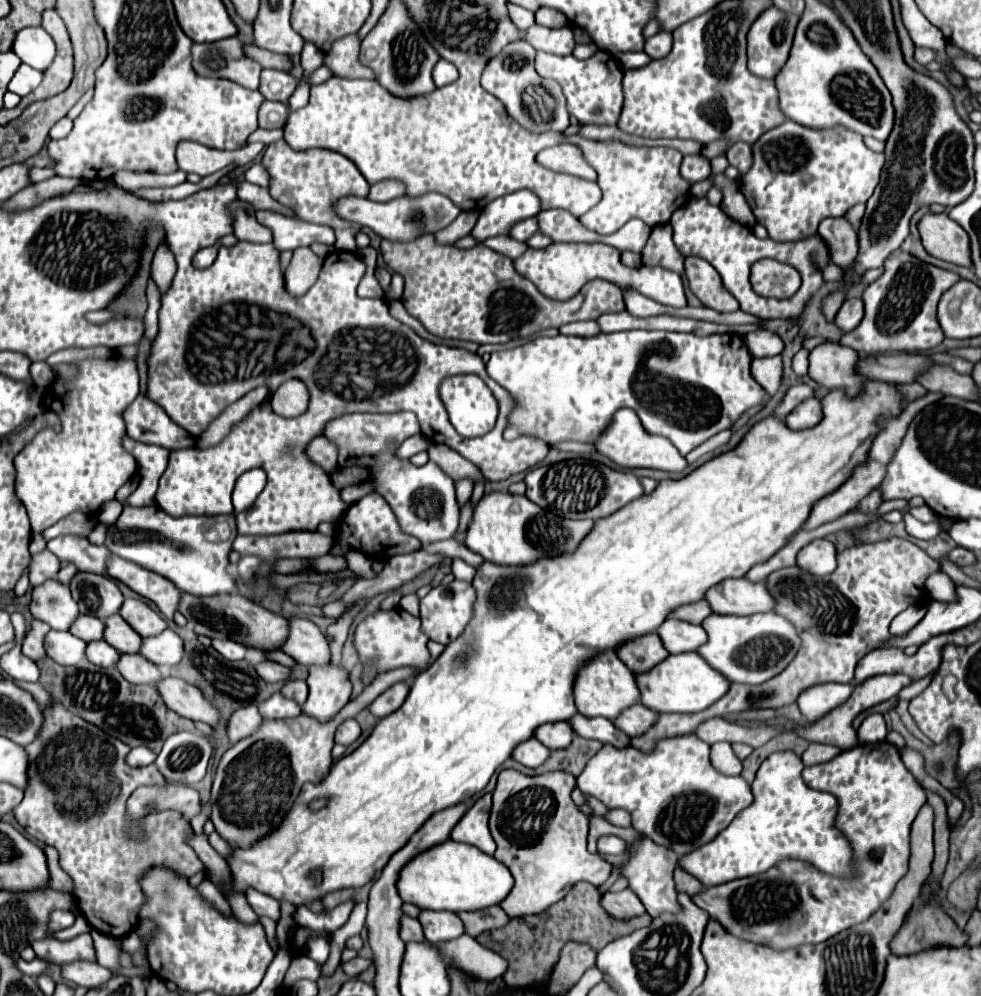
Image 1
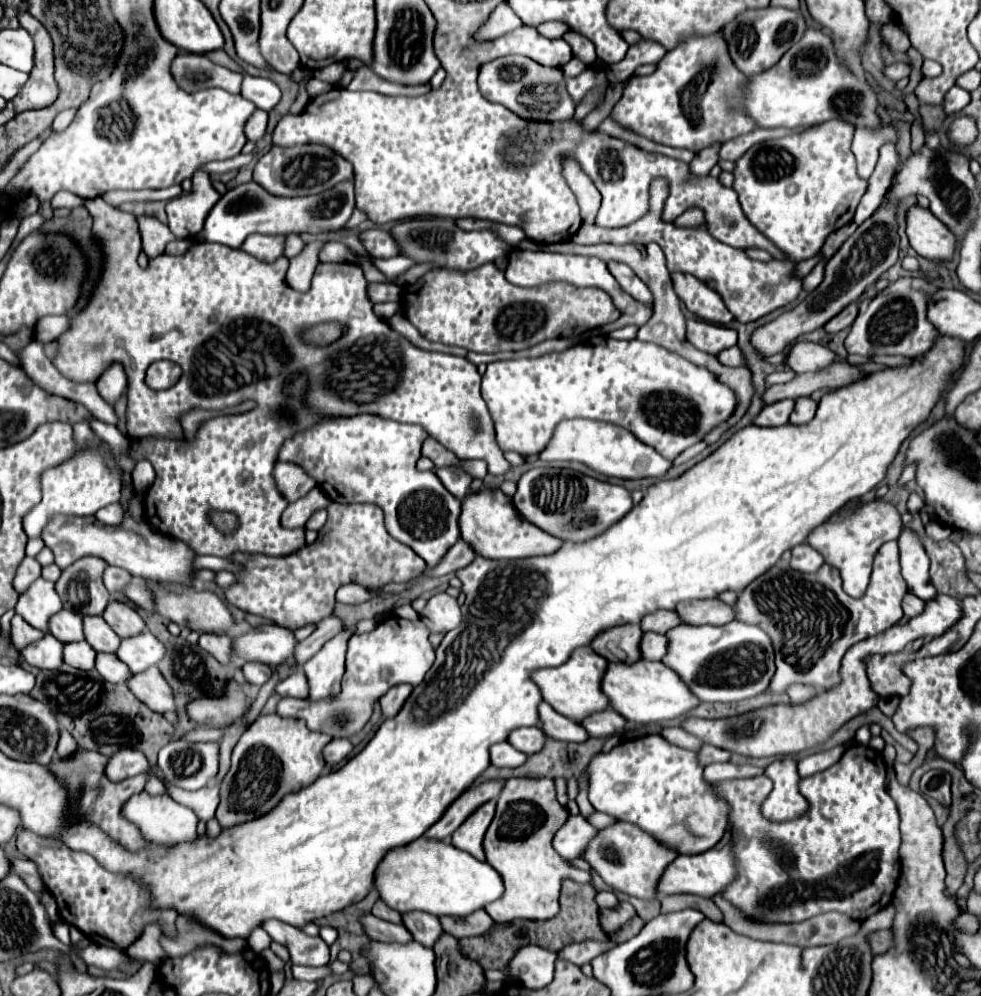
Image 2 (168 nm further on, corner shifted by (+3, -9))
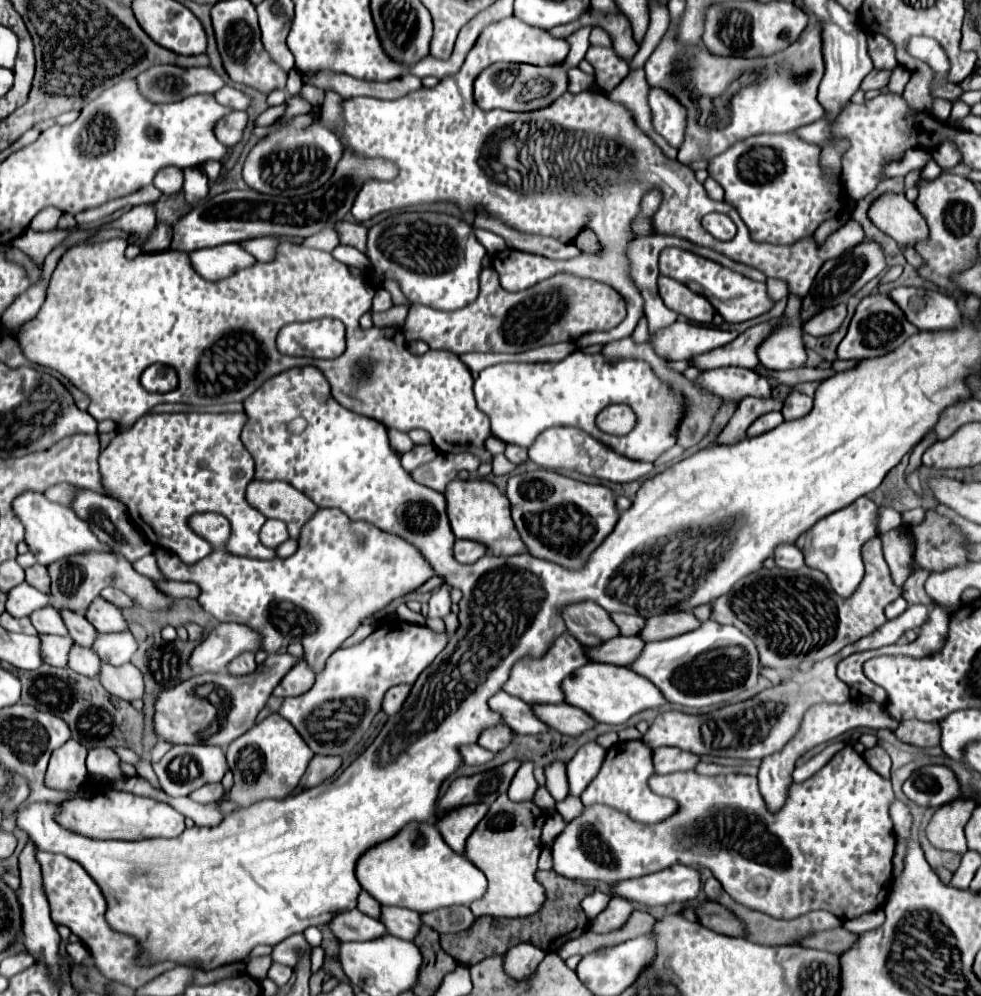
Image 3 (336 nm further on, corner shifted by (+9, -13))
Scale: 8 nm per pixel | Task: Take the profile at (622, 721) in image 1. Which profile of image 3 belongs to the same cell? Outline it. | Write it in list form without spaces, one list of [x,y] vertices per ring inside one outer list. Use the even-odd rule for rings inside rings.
[[[534,705],[538,717],[564,735],[580,735],[596,725],[596,721],[584,713],[582,709],[574,709],[572,705]]]

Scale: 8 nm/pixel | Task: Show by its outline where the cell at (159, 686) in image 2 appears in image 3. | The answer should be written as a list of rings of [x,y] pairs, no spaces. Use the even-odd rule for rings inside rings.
[[[132,663],[126,665],[100,665],[100,673],[98,673],[98,681],[102,683],[102,687],[116,695],[122,697],[126,701],[130,699],[142,699],[144,693],[144,681],[142,681],[142,673],[138,669],[134,669]]]

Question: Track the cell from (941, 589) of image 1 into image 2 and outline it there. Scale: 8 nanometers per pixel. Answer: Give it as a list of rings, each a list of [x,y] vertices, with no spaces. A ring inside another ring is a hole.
[[[902,531],[898,537],[900,545],[900,563],[902,563],[902,577],[908,583],[908,591],[920,597],[922,601],[934,599],[936,587],[932,585],[930,573],[928,573],[928,555],[924,553],[924,547],[920,539],[912,531]]]

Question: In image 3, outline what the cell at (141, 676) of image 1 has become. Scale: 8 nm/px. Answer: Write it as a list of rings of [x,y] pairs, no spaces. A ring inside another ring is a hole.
[[[74,643],[74,649],[70,649],[70,665],[68,669],[82,673],[86,677],[96,677],[100,669],[100,659],[92,649],[80,647]]]

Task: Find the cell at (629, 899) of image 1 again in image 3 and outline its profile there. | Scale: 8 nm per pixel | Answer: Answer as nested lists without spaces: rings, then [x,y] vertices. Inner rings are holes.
[[[612,897],[608,907],[590,923],[590,931],[594,933],[612,933],[618,931],[626,925],[626,921],[630,919],[630,913],[634,911],[634,903],[620,899],[620,897]]]

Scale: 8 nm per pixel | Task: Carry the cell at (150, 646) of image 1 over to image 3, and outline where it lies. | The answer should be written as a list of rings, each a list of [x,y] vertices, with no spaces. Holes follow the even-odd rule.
[[[130,631],[98,633],[92,645],[92,651],[100,657],[100,661],[110,665],[128,663],[136,649],[138,649],[138,643]]]

